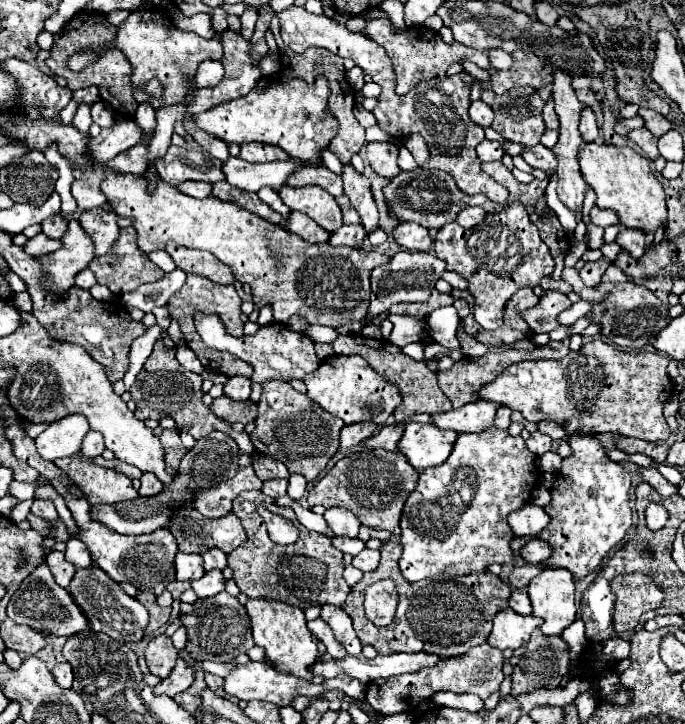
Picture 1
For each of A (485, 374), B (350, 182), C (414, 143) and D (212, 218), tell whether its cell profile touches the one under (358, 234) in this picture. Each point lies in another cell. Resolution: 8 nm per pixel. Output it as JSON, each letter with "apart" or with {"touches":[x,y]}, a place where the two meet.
{"A":"apart","B":{"touches":[364,228]},"C":"apart","D":{"touches":[344,245]}}

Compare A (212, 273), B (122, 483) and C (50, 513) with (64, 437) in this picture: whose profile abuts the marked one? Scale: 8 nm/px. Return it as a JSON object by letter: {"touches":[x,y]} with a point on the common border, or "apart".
{"A":"apart","B":{"touches":[66,456]},"C":"apart"}

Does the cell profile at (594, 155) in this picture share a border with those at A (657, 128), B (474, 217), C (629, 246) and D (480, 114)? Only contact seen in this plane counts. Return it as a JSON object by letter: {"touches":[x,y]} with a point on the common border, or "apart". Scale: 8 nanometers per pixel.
{"A":"apart","B":"apart","C":{"touches":[633,229]},"D":"apart"}

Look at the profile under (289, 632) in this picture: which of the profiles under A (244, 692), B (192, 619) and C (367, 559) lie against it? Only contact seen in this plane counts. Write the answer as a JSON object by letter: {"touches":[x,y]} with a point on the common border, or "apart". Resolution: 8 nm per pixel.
{"A":{"touches":[286,673]},"B":{"touches":[250,625]},"C":"apart"}

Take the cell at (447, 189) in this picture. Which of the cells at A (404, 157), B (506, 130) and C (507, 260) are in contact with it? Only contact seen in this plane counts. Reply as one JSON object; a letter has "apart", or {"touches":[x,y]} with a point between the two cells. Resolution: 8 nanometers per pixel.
{"A":{"touches":[410,170]},"B":"apart","C":{"touches":[497,211]}}

